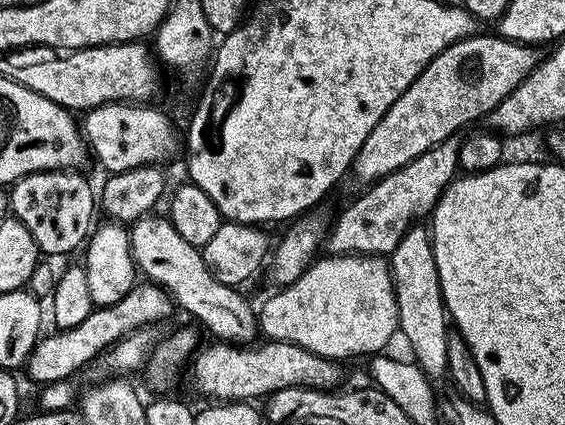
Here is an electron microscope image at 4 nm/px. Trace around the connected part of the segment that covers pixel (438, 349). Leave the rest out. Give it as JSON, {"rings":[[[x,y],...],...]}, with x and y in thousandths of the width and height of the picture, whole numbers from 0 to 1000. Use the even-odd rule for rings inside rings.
{"rings":[[[745,527],[726,529],[722,544],[712,555],[706,579],[688,602],[688,628],[696,661],[697,692],[704,725],[706,781],[717,791],[727,824],[729,845],[749,871],[752,885],[763,894],[789,882],[791,856],[791,805],[795,784],[795,751],[788,732],[788,715],[782,711],[781,675],[775,664],[775,631],[770,626],[766,576],[761,548]]]}

